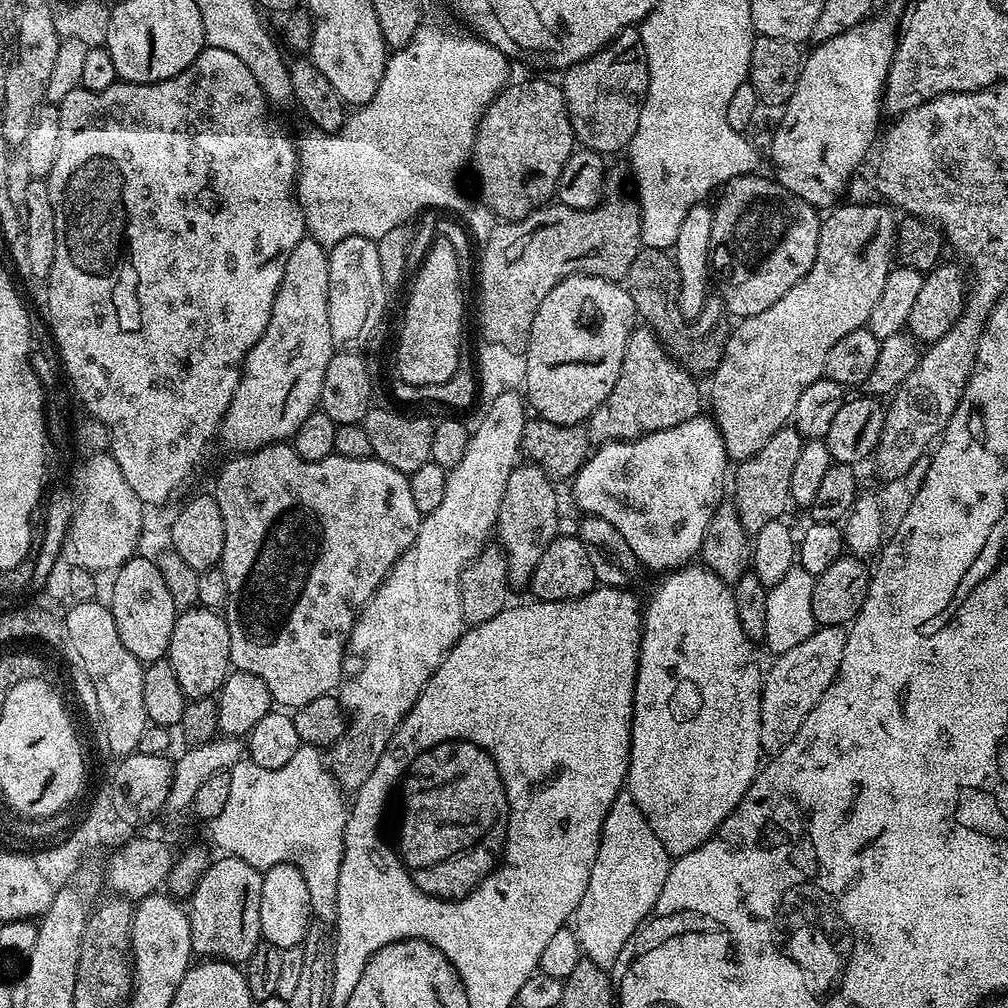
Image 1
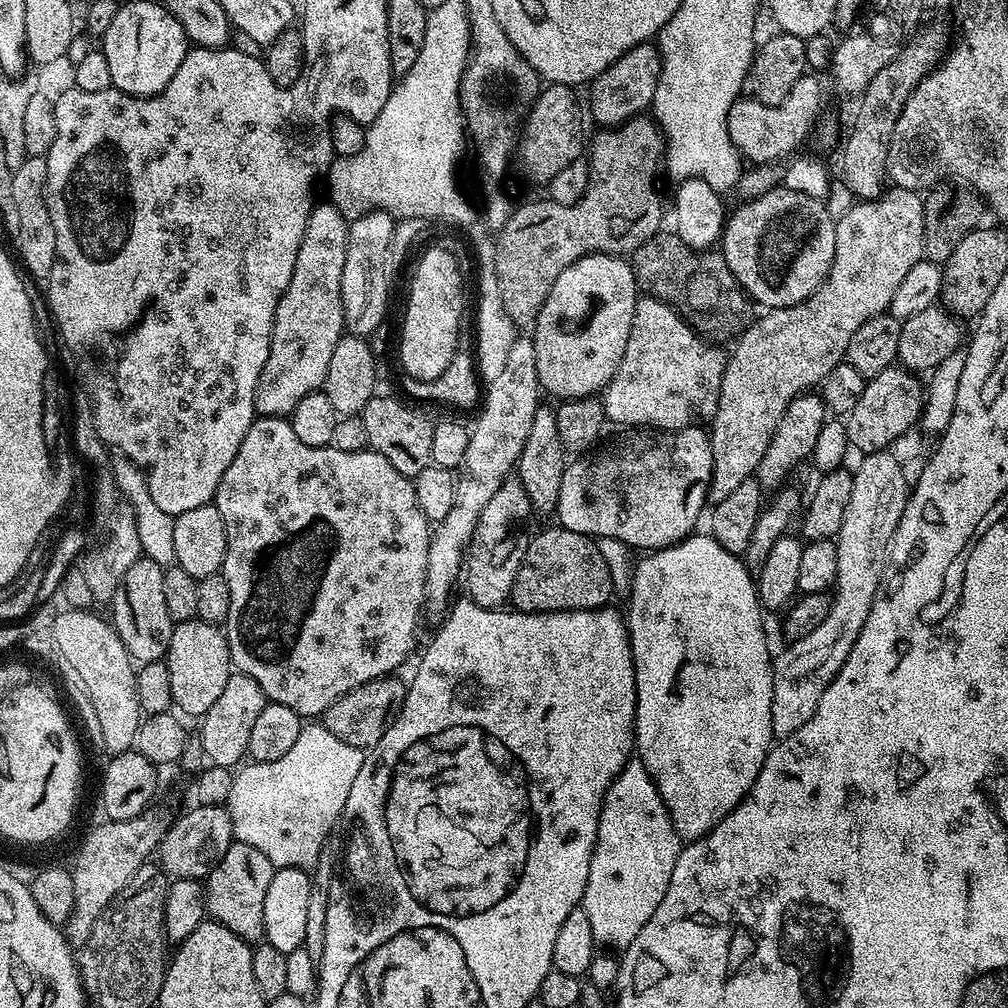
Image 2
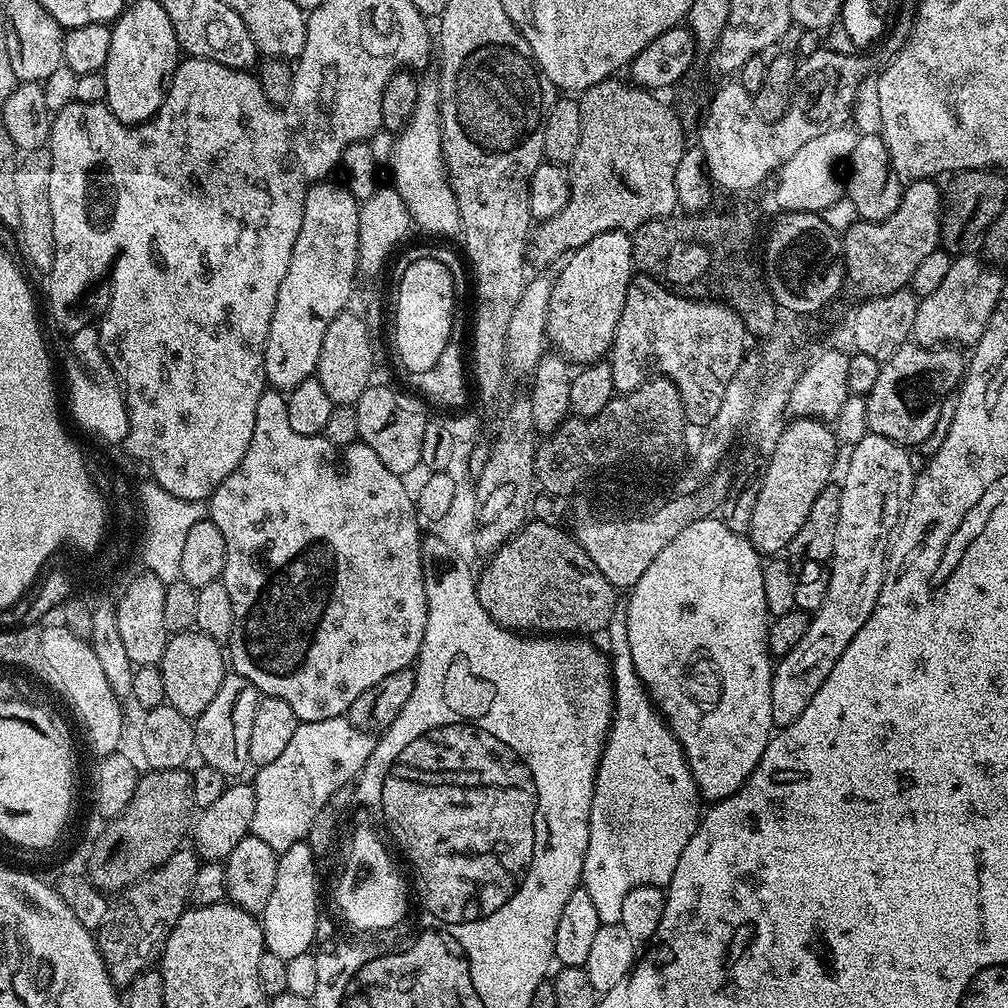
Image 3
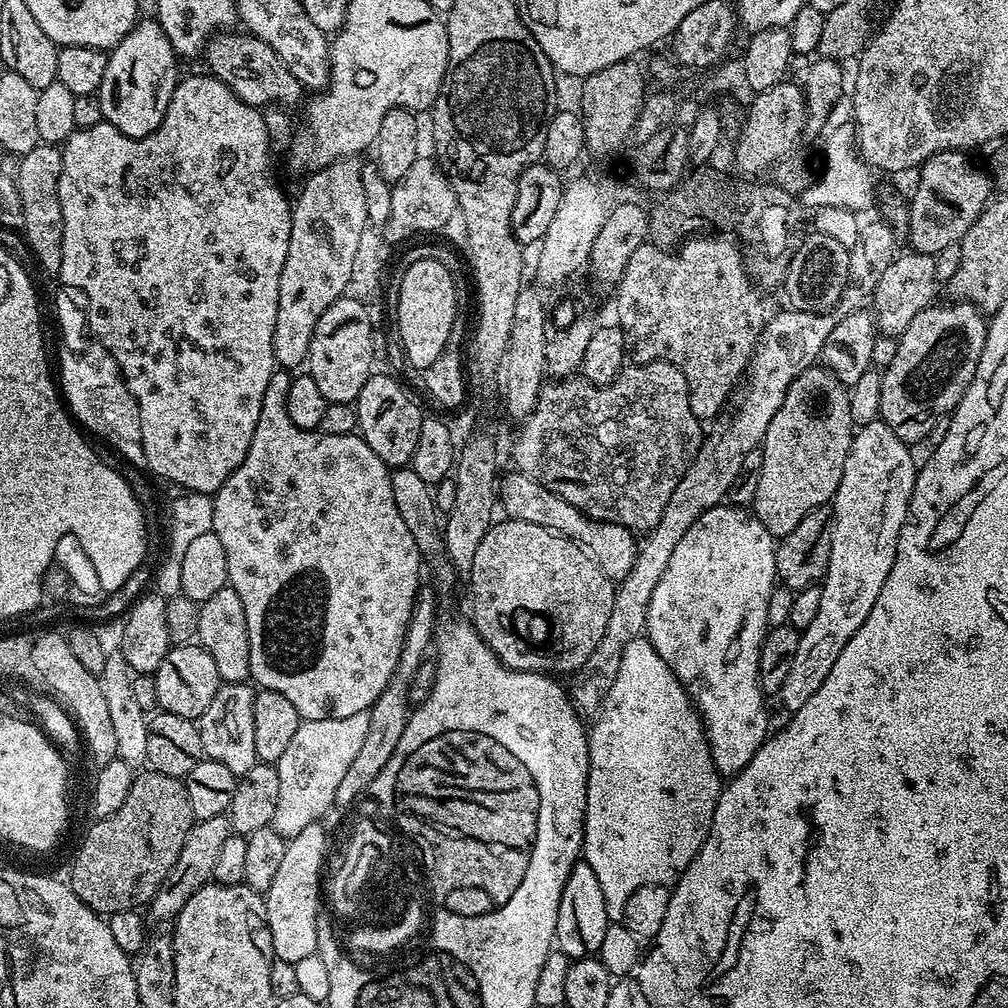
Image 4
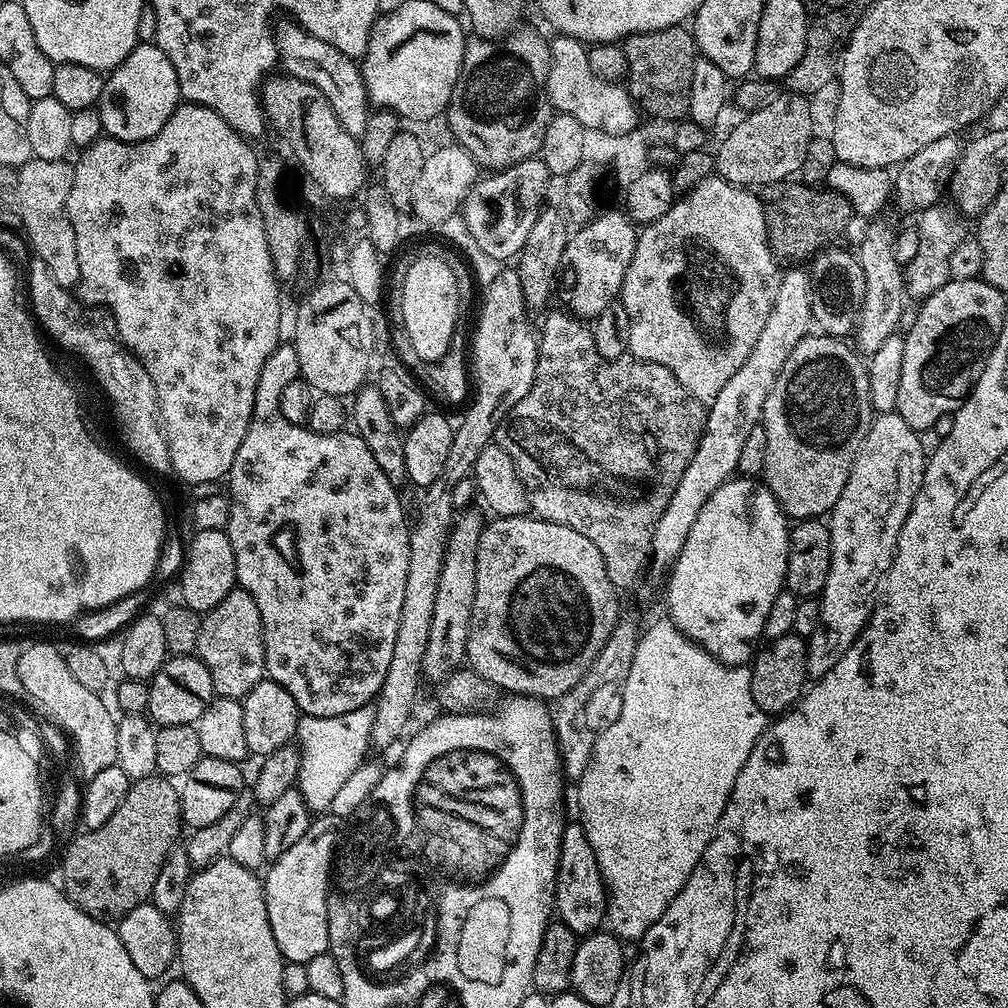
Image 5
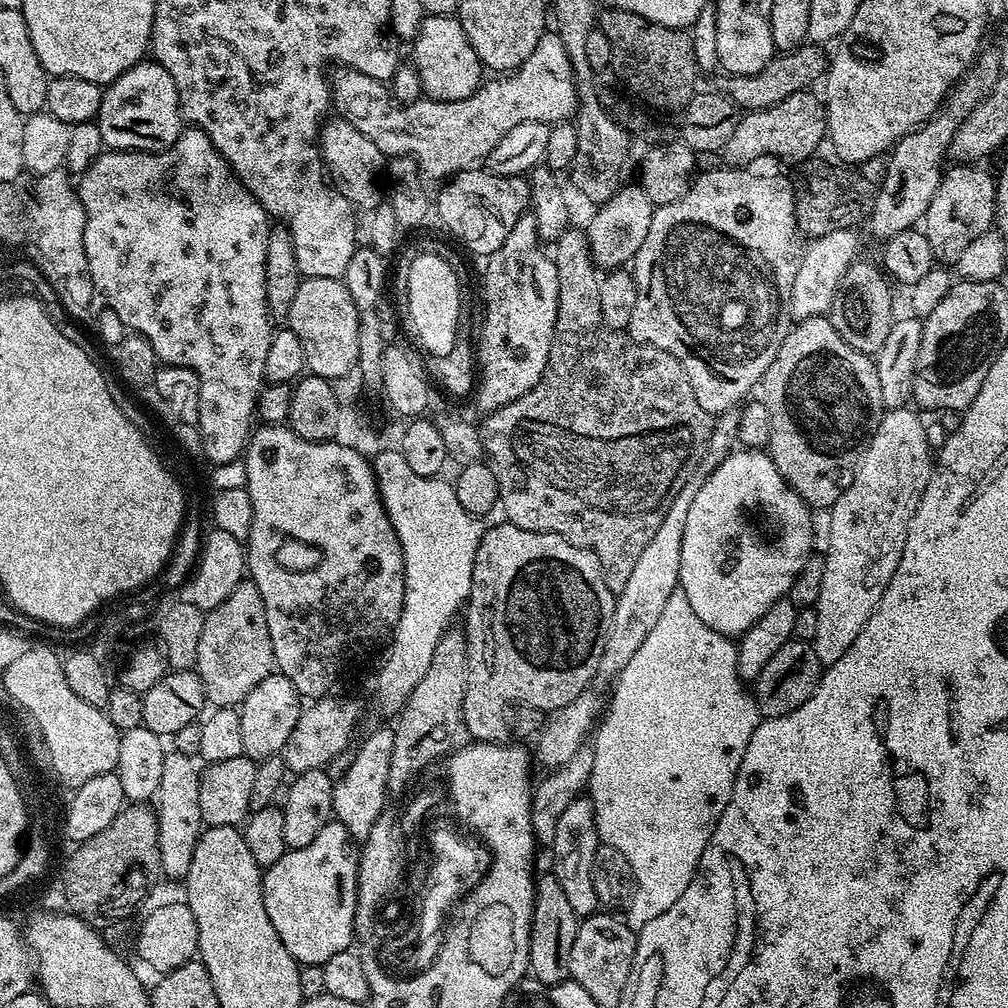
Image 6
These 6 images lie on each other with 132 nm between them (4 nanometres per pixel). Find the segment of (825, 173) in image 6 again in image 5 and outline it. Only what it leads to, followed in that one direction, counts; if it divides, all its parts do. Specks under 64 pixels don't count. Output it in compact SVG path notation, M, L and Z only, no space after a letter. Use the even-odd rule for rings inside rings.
M789 178L779 180L776 184L767 185L762 192L764 217L768 227L768 246L777 261L792 260L788 262L808 262L817 252L829 247L848 228L848 223L854 220L854 213L848 202L837 196L831 188L811 188L808 184L799 184L799 179Z

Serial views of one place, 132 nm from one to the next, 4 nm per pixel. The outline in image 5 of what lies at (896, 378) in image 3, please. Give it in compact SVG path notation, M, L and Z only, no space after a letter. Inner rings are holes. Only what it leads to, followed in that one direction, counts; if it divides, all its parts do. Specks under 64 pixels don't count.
M950 278L941 288L934 290L934 294L923 297L921 304L924 305L921 308L917 307L915 309L916 317L914 318L914 326L910 326L908 331L903 333L902 378L898 381L898 402L896 403L895 412L902 418L902 422L906 422L906 426L910 426L916 432L924 431L927 428L934 428L938 418L941 418L943 415L954 414L963 406L964 399L972 392L972 388L978 382L982 370L986 370L986 362L990 358L994 346L1000 342L1002 326L1006 323L1006 316L1004 316L1004 296L1005 293L1001 289L990 286L983 278L974 280L954 280Z

